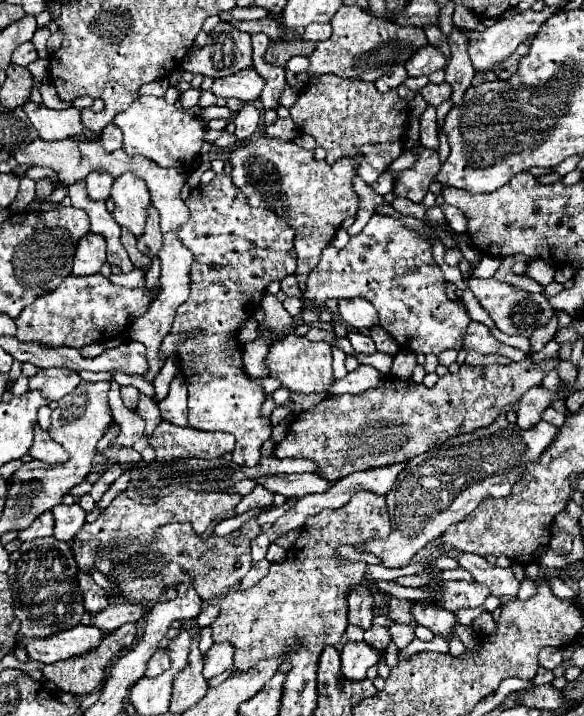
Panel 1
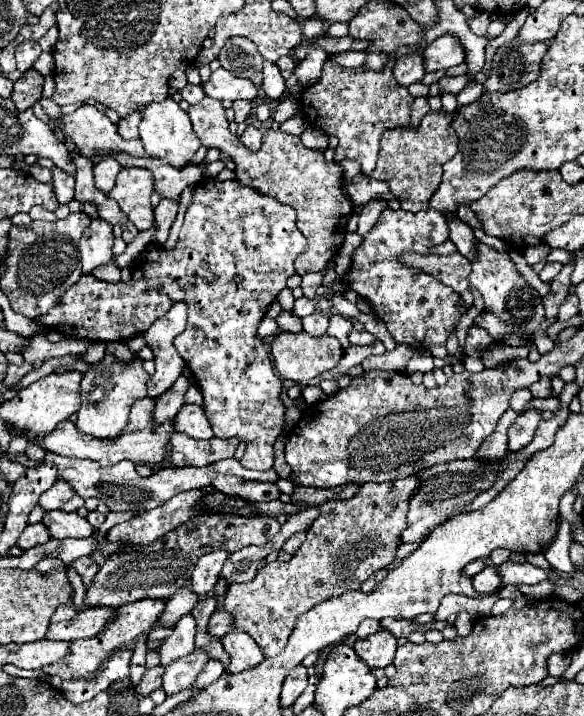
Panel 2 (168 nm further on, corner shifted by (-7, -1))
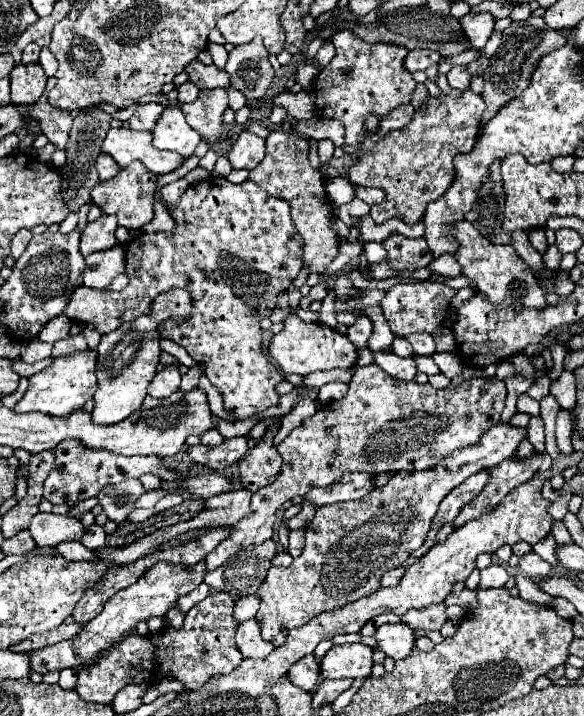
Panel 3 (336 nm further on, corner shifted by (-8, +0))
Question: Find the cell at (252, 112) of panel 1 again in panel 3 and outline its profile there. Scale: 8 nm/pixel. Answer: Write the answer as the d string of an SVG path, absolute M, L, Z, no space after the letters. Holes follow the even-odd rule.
M241 131L227 153L227 159L233 169L253 169L263 161L263 157L265 157L265 139L249 131Z

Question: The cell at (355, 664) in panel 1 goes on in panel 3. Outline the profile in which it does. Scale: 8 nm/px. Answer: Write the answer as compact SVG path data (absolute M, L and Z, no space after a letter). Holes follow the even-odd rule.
M395 623L395 625L381 625L375 633L379 641L379 651L383 651L391 659L405 659L411 655L415 647L415 633L409 625L405 623Z

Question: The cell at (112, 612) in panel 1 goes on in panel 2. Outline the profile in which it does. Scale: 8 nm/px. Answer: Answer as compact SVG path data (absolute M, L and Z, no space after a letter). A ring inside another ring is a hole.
M96 606L96 608L84 608L76 614L76 618L68 622L52 624L46 632L46 638L50 640L80 640L80 638L92 638L104 630L108 622L112 622L116 614L116 608L108 606Z

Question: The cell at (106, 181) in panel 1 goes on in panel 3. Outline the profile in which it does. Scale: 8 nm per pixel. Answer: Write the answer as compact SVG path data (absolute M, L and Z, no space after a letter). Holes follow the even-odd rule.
M101 153L97 157L95 167L99 171L99 179L101 181L107 181L107 179L111 179L111 177L115 177L119 173L119 165L115 163L115 159L111 155L105 155L105 153Z

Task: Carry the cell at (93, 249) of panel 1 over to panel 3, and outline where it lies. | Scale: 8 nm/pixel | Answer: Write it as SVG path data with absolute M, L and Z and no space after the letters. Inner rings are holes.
M101 215L95 221L89 221L85 231L81 233L81 255L87 257L95 251L105 251L115 245L115 229L117 229L117 219L113 215Z

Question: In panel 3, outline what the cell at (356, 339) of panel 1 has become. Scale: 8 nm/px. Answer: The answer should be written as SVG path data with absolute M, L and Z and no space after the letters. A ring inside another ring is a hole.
M359 315L357 321L347 329L347 337L351 339L351 343L357 347L357 349L363 349L371 337L371 331L373 331L373 323L367 315Z

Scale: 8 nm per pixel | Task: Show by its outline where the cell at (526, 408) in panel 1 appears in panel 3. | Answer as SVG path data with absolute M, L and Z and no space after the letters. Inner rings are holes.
M499 423L485 431L475 445L463 447L425 471L399 471L385 487L365 499L319 507L313 521L305 527L305 549L289 567L271 567L259 587L261 635L275 647L283 645L287 633L303 627L323 611L339 609L377 591L381 577L407 561L413 549L421 547L443 497L461 485L469 475L491 469L509 459L527 429Z

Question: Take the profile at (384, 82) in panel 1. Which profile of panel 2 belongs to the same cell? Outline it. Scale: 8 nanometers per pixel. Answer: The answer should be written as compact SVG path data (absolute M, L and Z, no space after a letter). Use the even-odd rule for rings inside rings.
M406 54L396 58L394 64L394 80L402 86L410 86L414 82L420 82L424 78L424 66L422 66L422 54Z

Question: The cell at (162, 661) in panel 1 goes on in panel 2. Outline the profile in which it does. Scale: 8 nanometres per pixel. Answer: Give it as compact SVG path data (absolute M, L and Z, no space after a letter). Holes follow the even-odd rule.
M158 664L158 666L146 670L144 676L142 676L142 680L140 680L140 684L138 684L138 688L134 690L136 696L138 696L138 698L144 698L144 696L148 696L152 690L160 688L160 686L162 686L162 676L164 676L164 664Z

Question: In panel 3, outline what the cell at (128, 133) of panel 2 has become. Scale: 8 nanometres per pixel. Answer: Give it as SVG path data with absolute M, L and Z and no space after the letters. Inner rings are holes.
M147 103L147 105L139 105L135 109L135 113L129 119L129 127L135 131L143 131L143 129L153 129L155 123L159 121L159 117L163 115L165 107L157 105L157 103Z

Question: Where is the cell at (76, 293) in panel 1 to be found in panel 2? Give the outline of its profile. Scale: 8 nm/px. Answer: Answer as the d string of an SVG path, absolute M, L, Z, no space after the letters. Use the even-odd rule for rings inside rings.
M204 178L200 180L200 184L196 184L194 188L194 200L186 212L186 218L184 218L184 226L180 230L180 240L176 244L176 248L172 252L164 252L160 248L152 248L148 246L138 258L136 258L136 264L132 262L132 280L130 282L118 282L108 283L98 278L94 278L92 274L84 274L72 288L68 288L68 292L64 292L60 304L56 304L52 310L48 310L48 314L44 316L38 316L34 318L36 324L44 324L46 328L52 328L56 332L60 332L64 338L78 338L78 340L90 340L90 342L124 342L132 336L138 336L144 332L144 328L148 328L148 324L152 324L154 320L158 320L160 316L164 316L164 312L168 312L170 304L174 302L186 302L188 304L188 324L186 324L186 330L174 340L174 346L178 350L178 354L184 358L186 366L190 368L192 376L196 378L194 384L198 386L198 390L202 392L202 398L204 398L204 414L208 418L208 422L212 424L212 430L214 430L214 436L218 438L228 438L228 436L236 436L240 438L244 444L246 444L246 452L240 460L240 464L244 468L252 468L252 470L270 470L272 464L274 464L274 442L276 438L282 434L284 430L284 404L280 400L280 392L282 392L282 380L278 376L274 376L272 372L272 362L270 362L270 356L264 348L264 342L256 336L256 328L258 324L262 322L262 318L266 316L266 310L268 306L276 300L276 296L280 294L282 288L286 288L286 280L296 272L294 270L294 260L298 254L302 254L306 248L306 238L302 236L302 232L298 230L296 226L296 210L292 206L284 206L280 204L278 200L274 198L268 198L248 186L242 186L240 182L236 180L226 180L226 182L220 182L216 178Z

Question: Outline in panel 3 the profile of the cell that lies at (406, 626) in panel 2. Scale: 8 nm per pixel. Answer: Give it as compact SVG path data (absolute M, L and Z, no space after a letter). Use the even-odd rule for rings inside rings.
M445 601L437 603L437 605L431 605L431 607L425 607L425 609L409 609L401 617L401 621L409 623L409 627L413 627L413 631L419 631L419 629L439 631L443 627L443 623L447 621L445 609L447 609Z

